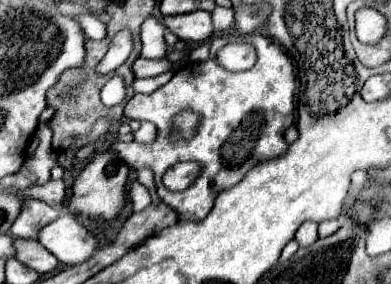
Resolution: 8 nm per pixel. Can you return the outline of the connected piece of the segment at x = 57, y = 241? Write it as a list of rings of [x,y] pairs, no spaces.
[[[64,213],[56,221],[46,225],[40,231],[38,239],[64,265],[78,265],[90,259],[98,249],[98,239],[94,237],[94,233],[90,233],[70,213]]]

